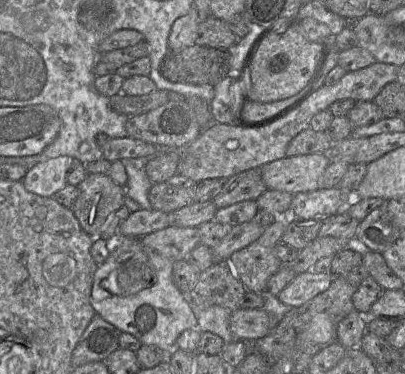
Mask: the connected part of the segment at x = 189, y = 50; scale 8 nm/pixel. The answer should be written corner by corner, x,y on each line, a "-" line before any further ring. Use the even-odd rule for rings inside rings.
194,44
180,51
169,51
160,72
171,82
215,87
230,76
230,61
229,49

